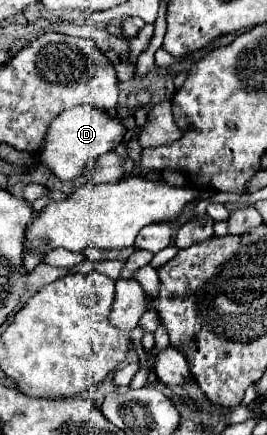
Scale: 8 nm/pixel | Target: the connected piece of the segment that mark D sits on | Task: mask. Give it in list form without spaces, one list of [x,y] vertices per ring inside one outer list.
[[[79,106],[75,110],[63,112],[59,118],[55,118],[55,122],[51,122],[45,148],[41,150],[41,160],[57,178],[75,180],[83,176],[99,156],[111,152],[123,136],[125,136],[123,120],[89,106]]]

